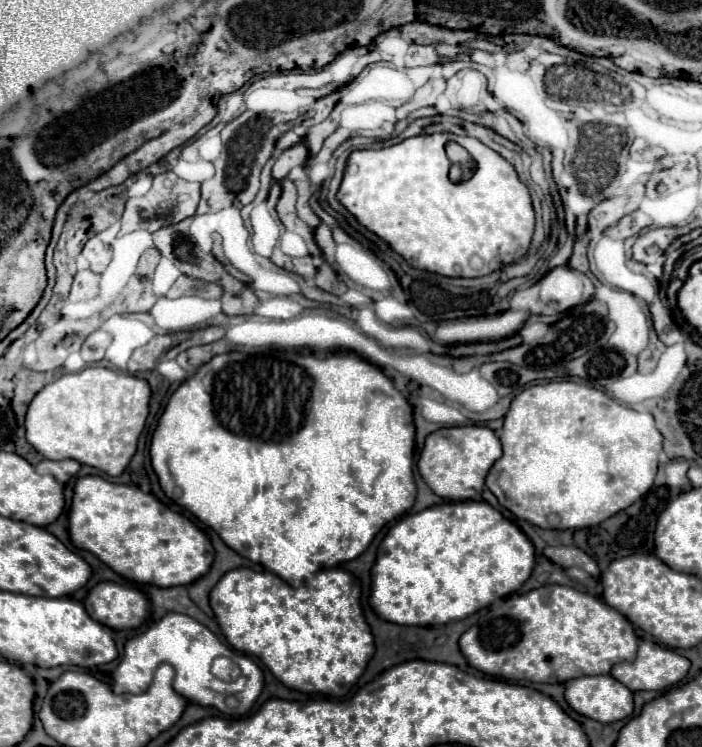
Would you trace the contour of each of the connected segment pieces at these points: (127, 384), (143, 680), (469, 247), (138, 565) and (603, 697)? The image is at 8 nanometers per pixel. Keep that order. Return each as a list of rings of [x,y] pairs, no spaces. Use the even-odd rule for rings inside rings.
[[[105,367],[67,373],[45,385],[31,401],[25,429],[27,441],[45,459],[75,459],[117,477],[135,455],[139,433],[149,415],[151,389],[145,379]]]
[[[167,613],[159,623],[147,629],[141,635],[131,637],[125,643],[125,653],[117,669],[113,671],[113,693],[143,693],[153,683],[153,675],[161,663],[171,663],[175,669],[173,689],[183,695],[187,701],[193,701],[203,707],[215,707],[225,715],[241,717],[245,715],[263,689],[261,669],[245,655],[223,645],[205,625],[197,623],[183,613]],[[215,657],[229,657],[241,669],[241,675],[235,681],[221,681],[211,673],[211,663]]]
[[[451,133],[417,135],[391,147],[353,151],[347,159],[337,199],[363,227],[387,241],[411,267],[445,277],[481,277],[493,273],[501,265],[517,263],[519,257],[527,253],[535,227],[529,189],[519,181],[513,165],[481,141]],[[447,141],[461,143],[477,163],[475,175],[465,183],[449,181],[449,159],[445,155]],[[457,195],[465,195],[465,205]]]
[[[97,475],[79,477],[75,481],[73,503],[69,509],[69,537],[77,549],[91,551],[125,579],[157,587],[189,585],[197,581],[209,571],[215,557],[215,549],[209,543],[209,539],[187,517],[171,511],[159,499],[155,499],[149,493],[143,493],[139,487],[117,485]]]
[[[611,675],[577,677],[565,683],[565,699],[583,717],[613,723],[633,713],[633,695]]]

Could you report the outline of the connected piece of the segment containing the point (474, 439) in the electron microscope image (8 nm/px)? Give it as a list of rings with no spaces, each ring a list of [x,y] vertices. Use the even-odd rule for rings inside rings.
[[[445,427],[425,439],[425,447],[419,455],[417,467],[435,495],[451,501],[467,501],[483,491],[485,477],[499,457],[501,441],[489,427]]]

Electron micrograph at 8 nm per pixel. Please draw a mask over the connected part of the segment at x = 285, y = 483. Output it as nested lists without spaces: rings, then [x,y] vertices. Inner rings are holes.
[[[239,351],[215,355],[209,363],[201,365],[195,375],[187,377],[177,387],[177,391],[169,397],[165,411],[157,423],[157,429],[153,431],[151,447],[149,447],[151,467],[159,477],[159,485],[163,489],[163,493],[171,501],[185,507],[199,521],[203,521],[213,531],[217,531],[227,547],[237,551],[241,557],[247,557],[253,563],[267,567],[267,571],[279,575],[291,587],[301,587],[309,575],[313,575],[325,567],[335,567],[339,563],[359,557],[369,547],[369,543],[379,533],[379,529],[383,529],[387,523],[395,521],[407,509],[413,507],[415,493],[417,493],[415,481],[413,481],[413,439],[415,439],[413,413],[411,413],[409,401],[395,389],[393,381],[389,377],[385,377],[379,367],[371,365],[363,357],[349,353],[349,351],[335,351],[323,359],[315,357],[315,355],[305,355],[303,359],[305,361],[299,359],[299,353],[289,355],[285,351],[281,351],[281,355],[273,353],[273,351],[257,353],[257,355],[247,355],[247,353],[239,353]],[[305,373],[309,373],[309,377],[313,377],[313,387],[309,391],[309,397],[305,391]],[[235,385],[237,385],[237,389],[239,389],[239,385],[245,385],[243,397],[239,397],[239,393],[237,393],[237,397],[231,395],[231,407],[215,403],[215,401],[223,399],[221,397],[223,393],[237,391]],[[229,409],[231,409],[231,415],[227,415],[227,417],[223,417],[219,413],[219,411],[229,411]]]

